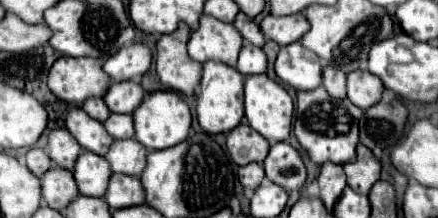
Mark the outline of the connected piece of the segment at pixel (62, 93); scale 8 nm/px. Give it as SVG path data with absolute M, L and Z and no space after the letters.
M61 56L49 70L47 86L63 102L81 106L87 98L103 96L111 84L111 78L103 72L99 60L95 58L71 58Z

